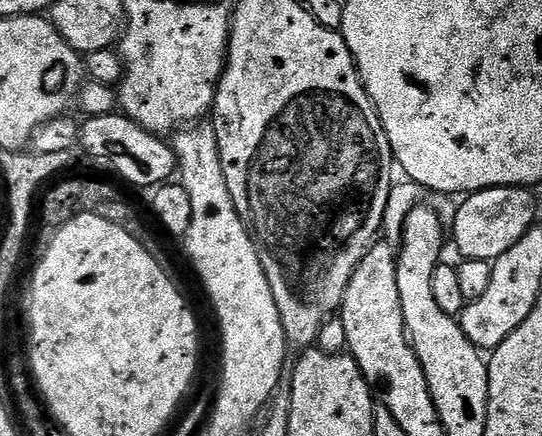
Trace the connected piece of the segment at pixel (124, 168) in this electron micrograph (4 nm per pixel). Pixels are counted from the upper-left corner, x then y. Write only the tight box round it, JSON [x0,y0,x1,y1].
[81,112,176,188]

